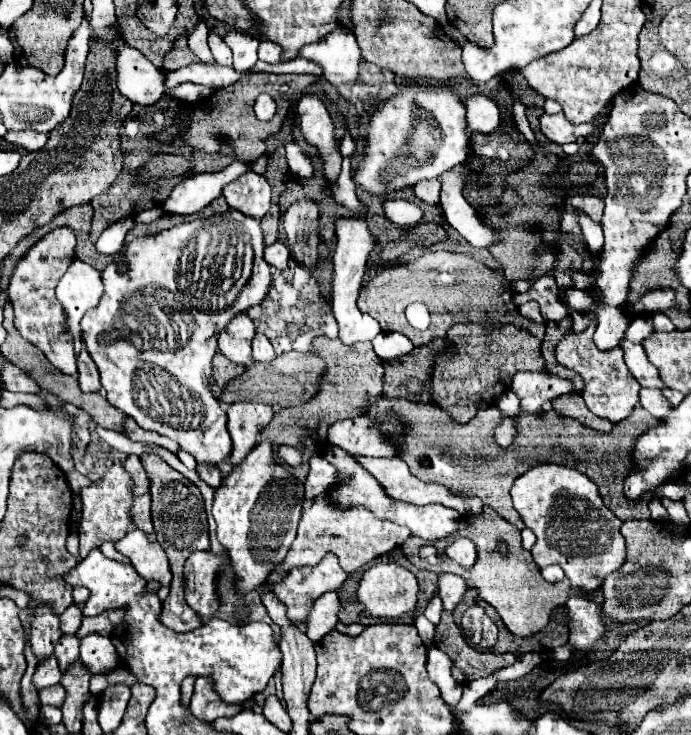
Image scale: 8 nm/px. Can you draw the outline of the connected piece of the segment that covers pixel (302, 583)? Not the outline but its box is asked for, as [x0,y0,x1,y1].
[274,556,346,624]

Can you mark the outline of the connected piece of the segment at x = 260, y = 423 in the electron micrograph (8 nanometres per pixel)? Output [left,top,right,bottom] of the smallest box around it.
[228,402,272,468]

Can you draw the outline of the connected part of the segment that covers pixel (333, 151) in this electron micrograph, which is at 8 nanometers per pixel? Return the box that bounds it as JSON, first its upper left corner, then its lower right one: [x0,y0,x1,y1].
[298,96,340,182]

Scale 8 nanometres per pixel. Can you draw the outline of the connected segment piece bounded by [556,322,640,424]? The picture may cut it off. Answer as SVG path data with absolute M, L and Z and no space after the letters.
M592 322L582 334L574 334L568 332L556 346L556 360L558 364L578 372L584 380L584 390L582 390L582 398L586 402L586 406L600 418L610 420L612 424L624 420L630 416L634 404L638 402L638 392L640 392L640 384L638 380L634 380L634 376L630 376L624 358L622 358L622 348L614 348L614 350L598 350L592 342L592 334L596 330L596 322Z

